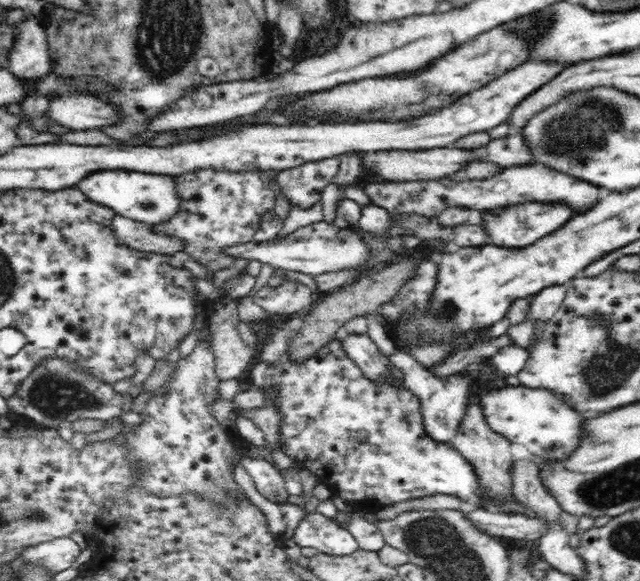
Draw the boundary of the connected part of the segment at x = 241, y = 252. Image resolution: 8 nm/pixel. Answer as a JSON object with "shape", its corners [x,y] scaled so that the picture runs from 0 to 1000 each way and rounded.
{"shape":[[[503,379],[470,391],[452,401],[442,411],[428,410],[409,418],[391,415],[353,425],[350,437],[366,441],[366,446],[372,442],[389,446],[389,449],[400,446],[409,453],[422,454],[431,465],[467,466],[491,477],[494,472],[508,472],[534,461],[555,461],[567,454],[578,435],[561,401],[563,396],[558,392],[528,394]]]}

